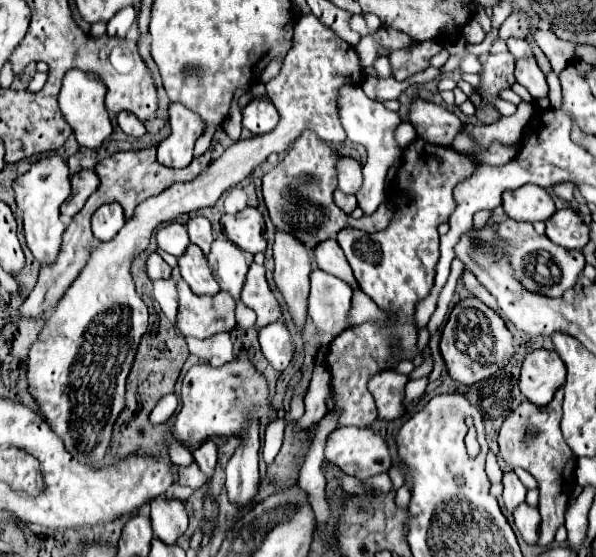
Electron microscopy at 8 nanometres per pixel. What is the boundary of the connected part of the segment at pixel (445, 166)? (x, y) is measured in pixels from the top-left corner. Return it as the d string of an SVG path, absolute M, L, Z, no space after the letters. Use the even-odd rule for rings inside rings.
M415 139L403 153L403 165L397 173L397 181L393 181L391 189L387 189L387 201L397 207L391 225L377 233L345 227L337 235L337 241L353 269L359 289L367 293L389 317L387 325L367 321L363 325L349 327L329 345L325 363L329 369L333 369L333 375L329 381L327 413L339 413L337 427L371 427L377 421L377 407L373 395L367 389L367 383L377 373L395 369L397 363L413 361L419 355L415 311L417 303L423 301L433 287L435 265L439 261L437 227L445 223L449 213L455 209L453 187L461 179L469 177L481 163L505 165L517 155L517 145L491 145L485 153L481 153L481 161L473 161L453 151L451 147L431 145L423 139ZM395 351L399 351L399 357L395 357Z

